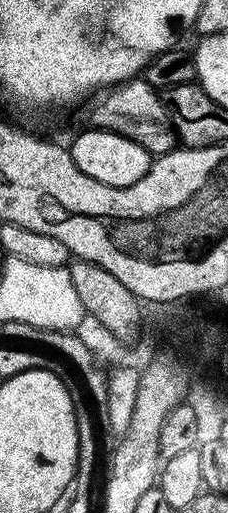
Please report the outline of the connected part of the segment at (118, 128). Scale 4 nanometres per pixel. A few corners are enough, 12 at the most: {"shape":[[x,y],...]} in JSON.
{"shape":[[143,79],[96,92],[92,126],[153,155],[176,148],[164,98]]}

